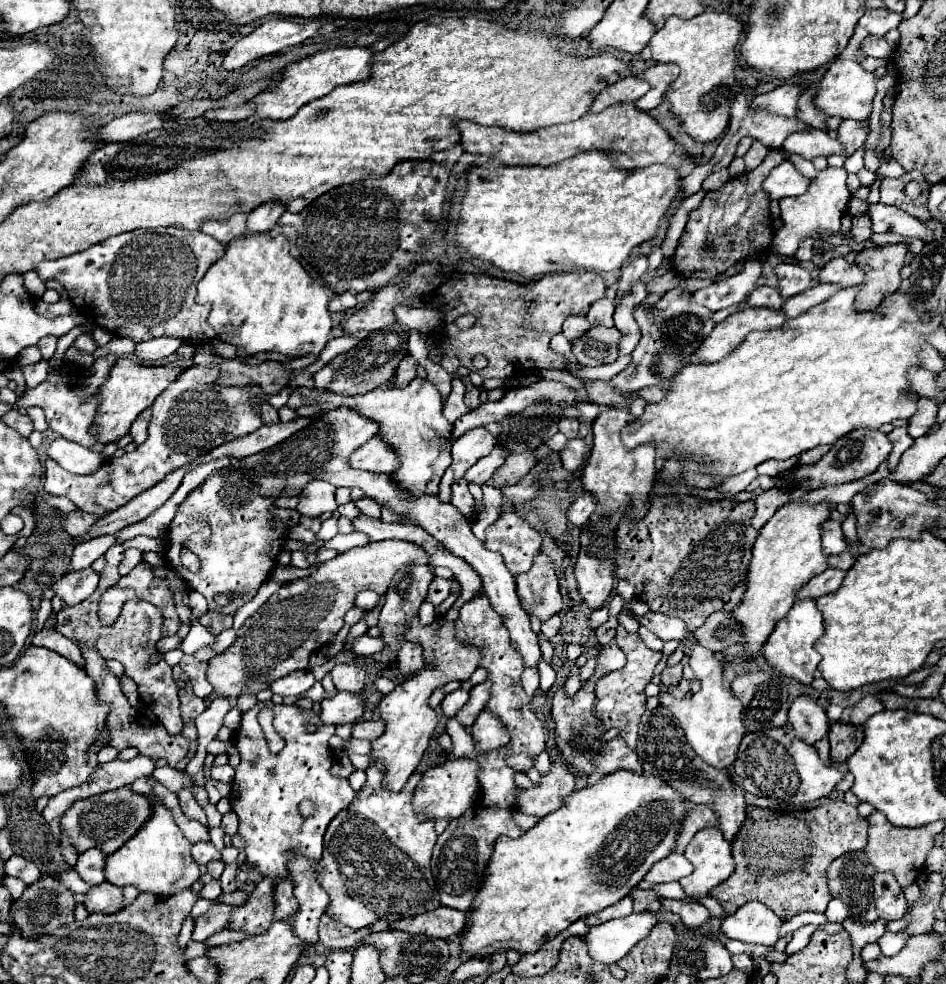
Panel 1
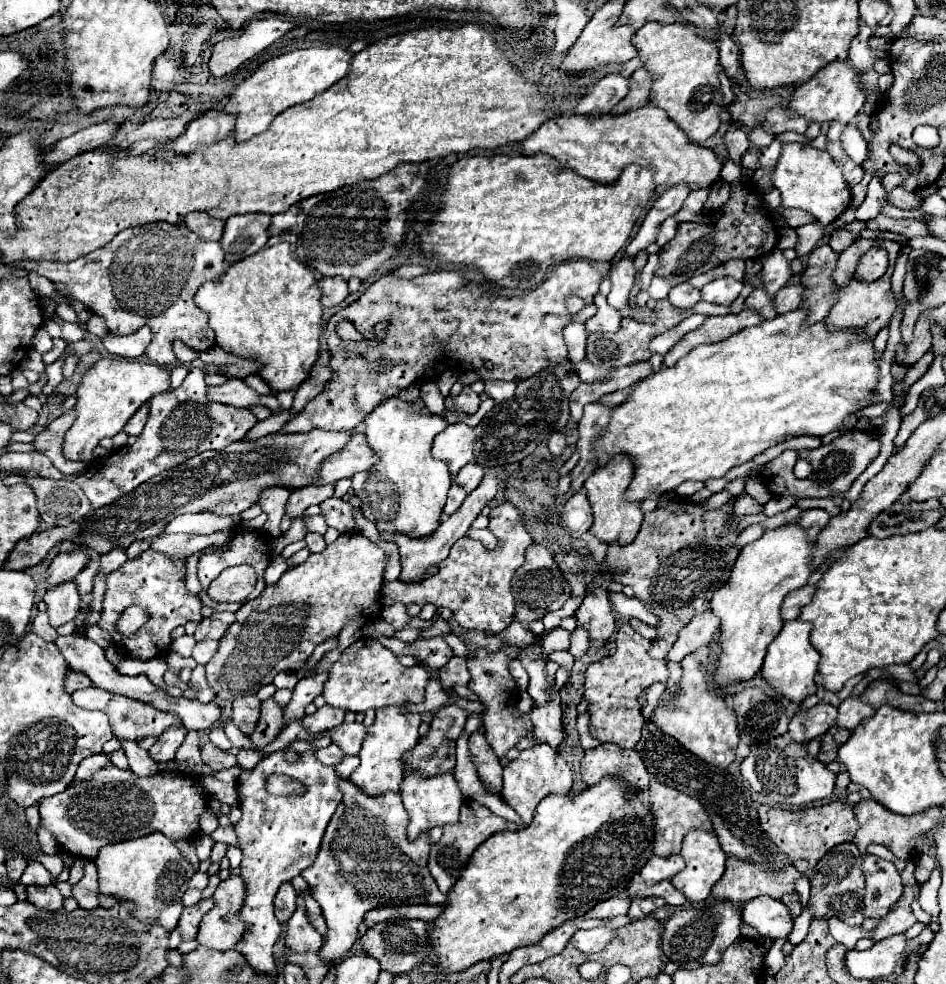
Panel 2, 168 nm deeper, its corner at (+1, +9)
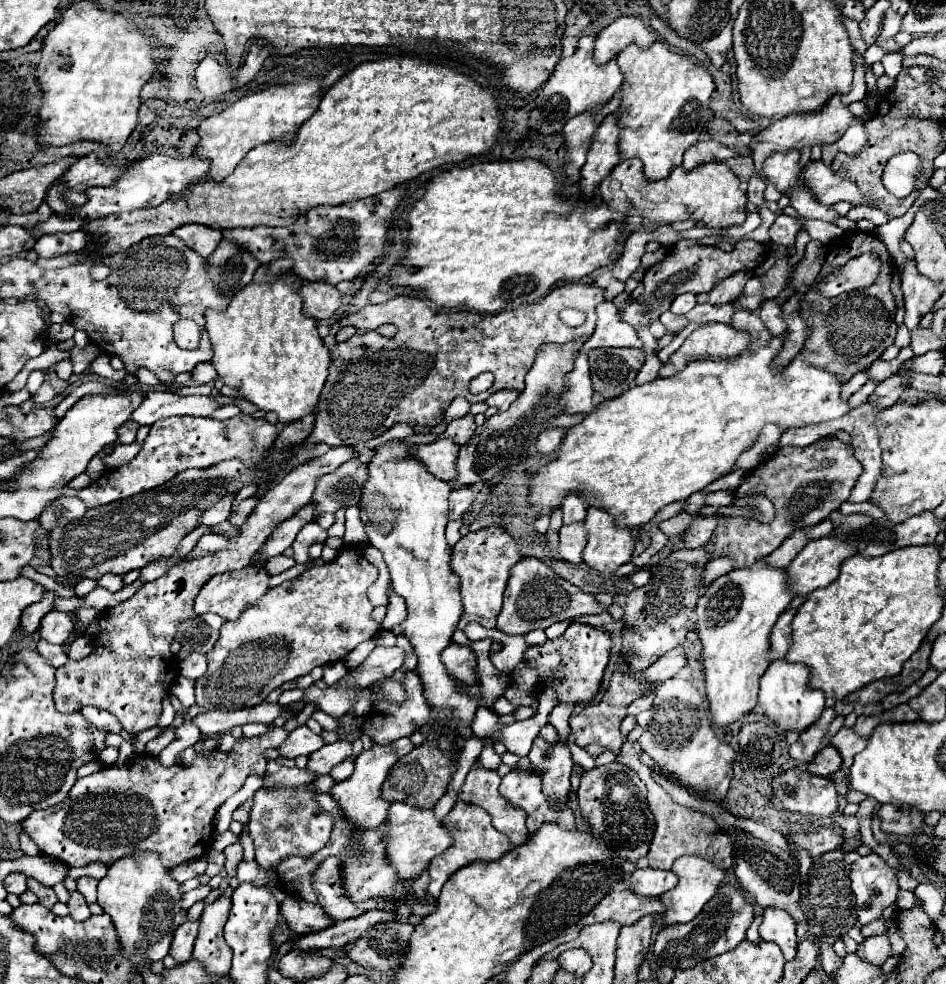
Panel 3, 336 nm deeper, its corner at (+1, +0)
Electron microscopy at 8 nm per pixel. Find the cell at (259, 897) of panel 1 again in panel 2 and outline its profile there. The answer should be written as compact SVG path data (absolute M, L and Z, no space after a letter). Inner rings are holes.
M231 875L227 881L221 881L213 895L213 909L205 913L197 941L209 949L227 951L245 931L245 923L237 917L245 899L245 881L239 875Z

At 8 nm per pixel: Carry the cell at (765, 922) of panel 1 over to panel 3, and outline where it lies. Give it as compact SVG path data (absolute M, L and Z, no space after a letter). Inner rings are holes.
M765 908L763 922L759 924L759 934L763 940L775 942L786 961L795 958L799 940L795 934L795 920L787 912L779 908Z

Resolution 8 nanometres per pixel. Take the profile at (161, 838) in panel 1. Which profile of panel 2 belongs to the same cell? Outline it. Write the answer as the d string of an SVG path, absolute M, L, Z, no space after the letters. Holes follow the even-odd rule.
M151 833L141 839L107 845L99 851L95 865L99 871L101 895L111 895L121 903L131 901L135 905L131 909L131 915L139 921L159 923L167 931L175 929L183 911L181 899L187 891L187 883L193 875L193 869L177 851L171 839L167 839L163 833Z

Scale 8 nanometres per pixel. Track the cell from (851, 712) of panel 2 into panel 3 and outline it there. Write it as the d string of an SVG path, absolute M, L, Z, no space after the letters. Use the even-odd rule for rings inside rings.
M843 726L833 738L831 738L831 744L841 752L841 758L843 758L843 770L847 770L851 766L851 758L861 752L865 746L867 746L867 738L865 736L859 736L855 732L855 728L847 728Z

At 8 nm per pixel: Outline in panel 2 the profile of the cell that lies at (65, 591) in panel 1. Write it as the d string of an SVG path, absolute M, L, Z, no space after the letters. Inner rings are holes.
M73 581L61 583L59 587L45 593L43 603L47 605L49 623L57 629L67 621L73 621L79 613L79 593Z

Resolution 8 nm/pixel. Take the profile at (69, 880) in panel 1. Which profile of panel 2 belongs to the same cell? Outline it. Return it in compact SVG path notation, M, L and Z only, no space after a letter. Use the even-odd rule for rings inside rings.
M29 861L19 883L23 885L51 885L53 883L55 885L55 877L51 877L51 873L41 863Z

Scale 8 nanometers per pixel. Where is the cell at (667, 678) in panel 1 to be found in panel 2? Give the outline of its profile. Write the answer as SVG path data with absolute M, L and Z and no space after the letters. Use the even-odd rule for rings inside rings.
M675 497L665 509L655 509L645 515L641 531L631 545L609 545L609 569L627 569L627 573L615 575L615 581L633 587L635 597L659 619L657 639L649 649L651 657L665 659L679 631L695 615L709 609L713 591L729 579L731 567L739 555L739 549L733 545L737 533L729 529L731 519L733 515L725 509L703 511L701 505L685 497Z

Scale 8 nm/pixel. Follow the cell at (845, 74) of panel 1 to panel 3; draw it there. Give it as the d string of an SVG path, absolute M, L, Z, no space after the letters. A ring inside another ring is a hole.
M833 94L825 102L825 106L815 112L795 112L795 114L783 116L779 120L773 120L767 128L763 128L759 132L759 142L773 142L773 144L777 144L777 148L783 148L783 150L801 150L803 146L813 146L813 144L821 144L821 142L837 142L841 138L841 134L851 126L853 120L855 120L855 116L841 102L841 96Z

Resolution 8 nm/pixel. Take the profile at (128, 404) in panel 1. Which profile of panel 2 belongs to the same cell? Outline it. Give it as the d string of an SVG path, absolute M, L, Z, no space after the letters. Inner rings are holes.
M117 357L99 359L77 385L75 423L65 433L65 439L63 439L65 459L91 463L95 459L93 449L97 447L99 439L115 437L123 429L123 425L129 421L129 417L145 401L149 401L151 397L155 397L157 393L163 393L167 389L169 389L169 371L159 365L117 359Z

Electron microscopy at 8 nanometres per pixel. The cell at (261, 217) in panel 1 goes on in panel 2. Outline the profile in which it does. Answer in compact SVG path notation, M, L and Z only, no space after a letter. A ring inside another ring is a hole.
M263 213L235 215L225 221L221 245L225 251L227 267L265 247L269 239L267 235L269 223L271 223L271 215L263 215Z

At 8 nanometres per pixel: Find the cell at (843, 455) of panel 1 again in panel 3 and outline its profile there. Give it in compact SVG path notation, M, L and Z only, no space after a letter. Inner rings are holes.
M819 440L813 442L807 448L783 448L779 452L775 452L773 458L769 458L767 462L759 464L755 470L749 472L747 480L737 488L735 492L735 500L733 506L747 506L749 496L753 494L765 494L773 504L775 504L775 520L771 524L755 524L753 520L745 520L745 518L725 518L721 516L719 526L713 532L713 538L707 542L707 550L713 556L731 556L733 558L733 568L743 568L743 566L751 566L753 562L769 556L781 542L783 538L787 538L787 534L791 534L791 530L797 530L799 526L815 526L821 520L825 520L833 510L839 510L839 506L843 502L847 502L857 478L861 476L863 466L861 462L855 458L853 454L853 446L851 444L843 444L841 440Z

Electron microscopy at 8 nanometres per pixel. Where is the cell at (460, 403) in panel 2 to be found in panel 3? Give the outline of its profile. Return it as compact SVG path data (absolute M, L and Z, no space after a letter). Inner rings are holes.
M465 414L461 418L455 418L447 424L447 430L443 432L443 436L447 438L455 438L457 444L463 444L463 442L469 442L471 440L471 434L475 432L477 424L475 424L475 418L471 414Z

